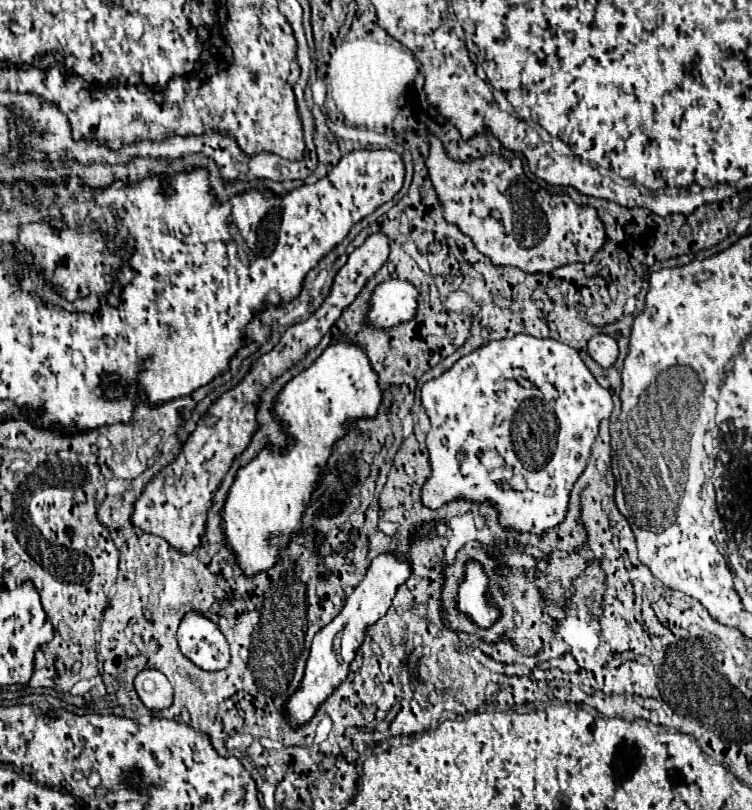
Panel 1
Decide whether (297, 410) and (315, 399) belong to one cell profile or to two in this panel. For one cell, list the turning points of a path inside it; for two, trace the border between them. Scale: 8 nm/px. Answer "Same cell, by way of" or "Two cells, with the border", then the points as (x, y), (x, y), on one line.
Same cell, by way of (306, 406)

